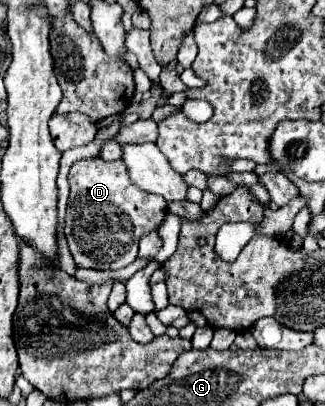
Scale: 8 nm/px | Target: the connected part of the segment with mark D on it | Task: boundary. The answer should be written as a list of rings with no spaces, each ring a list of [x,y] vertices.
[[[88,158],[76,162],[68,172],[70,202],[66,212],[66,240],[80,268],[120,270],[136,260],[142,234],[156,230],[166,216],[166,200],[136,188],[120,160],[106,162]]]

